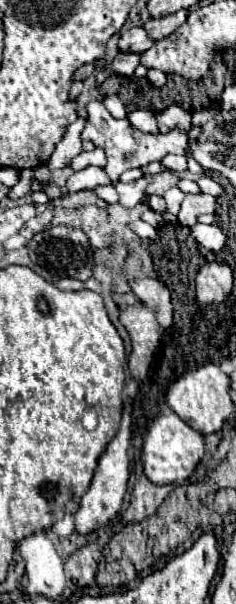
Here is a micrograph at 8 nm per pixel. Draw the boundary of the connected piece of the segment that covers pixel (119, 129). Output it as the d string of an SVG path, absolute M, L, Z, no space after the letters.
M91 101L87 105L89 117L85 123L85 129L81 131L81 139L83 141L91 141L95 147L101 147L107 153L107 161L109 161L109 179L111 183L117 183L119 177L133 167L145 167L151 161L161 161L165 155L169 153L177 153L177 155L185 155L187 149L187 131L169 131L169 133L159 133L159 135L147 135L141 133L139 129L135 129L133 125L121 125L121 121L113 119L111 113L105 109L105 105L101 101Z

